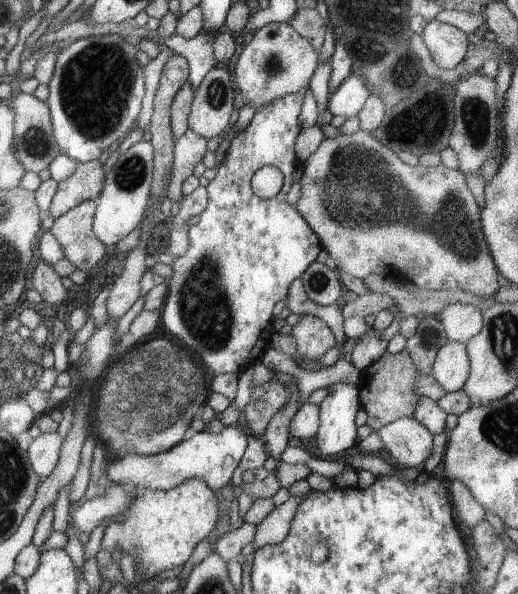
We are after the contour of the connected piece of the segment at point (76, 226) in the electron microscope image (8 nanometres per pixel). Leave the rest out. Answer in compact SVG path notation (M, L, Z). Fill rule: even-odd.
M94 199L82 201L55 218L49 230L60 243L63 257L90 275L99 267L107 251L92 232L96 205Z

